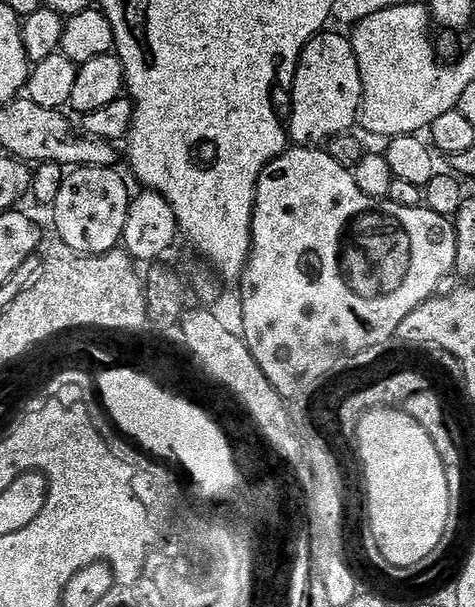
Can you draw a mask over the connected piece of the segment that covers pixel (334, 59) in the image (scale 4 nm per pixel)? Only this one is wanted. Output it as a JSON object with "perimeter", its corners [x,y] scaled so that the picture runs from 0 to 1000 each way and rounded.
{"perimeter":[[[701,49],[672,53],[642,76],[632,91],[619,129],[611,133],[615,145],[615,193],[602,198],[602,216],[613,236],[623,241],[682,241],[693,231],[722,217],[741,217],[758,196],[762,168],[762,122],[754,115],[754,96],[745,76],[731,58],[714,59]]]}

